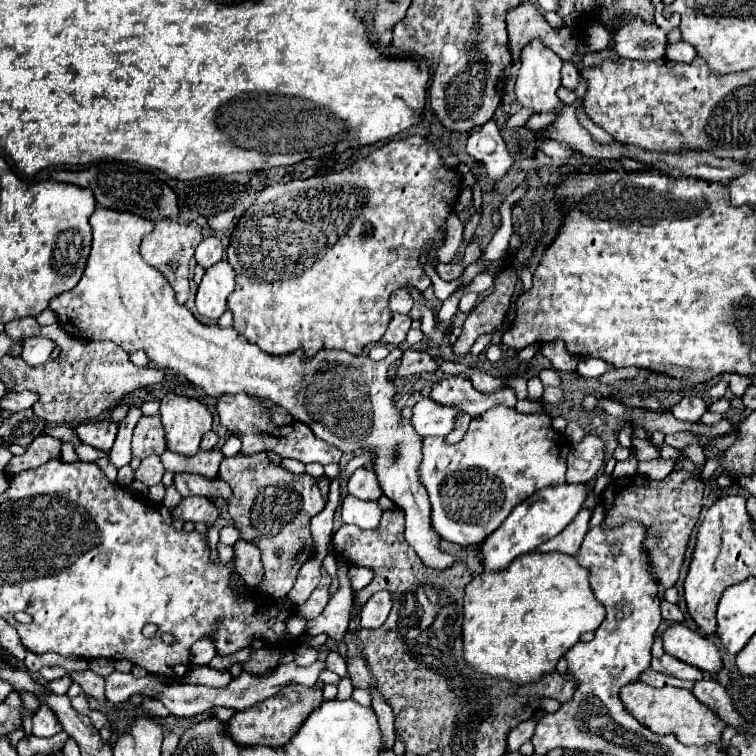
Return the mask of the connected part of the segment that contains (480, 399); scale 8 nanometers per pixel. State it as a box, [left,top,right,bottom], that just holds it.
[431,375,517,417]

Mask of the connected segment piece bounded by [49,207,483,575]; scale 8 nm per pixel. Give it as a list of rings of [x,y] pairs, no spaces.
[[[97,207],[93,215],[89,217],[89,223],[93,227],[93,245],[91,245],[91,253],[89,253],[83,277],[75,289],[55,297],[49,305],[49,309],[57,313],[59,325],[69,335],[77,339],[89,339],[89,341],[97,341],[97,339],[113,341],[127,353],[143,349],[155,367],[173,369],[175,373],[185,375],[193,385],[199,385],[209,395],[247,393],[259,399],[267,399],[287,409],[295,421],[305,423],[307,427],[311,427],[311,431],[319,439],[335,445],[343,453],[357,453],[357,451],[373,453],[371,463],[377,473],[379,485],[383,493],[405,513],[405,521],[407,521],[405,539],[415,549],[415,553],[423,559],[423,563],[427,563],[427,567],[431,569],[445,571],[453,563],[463,561],[467,563],[467,569],[473,575],[483,571],[483,559],[481,559],[479,547],[475,549],[467,547],[459,555],[447,555],[441,549],[441,537],[435,533],[431,525],[431,503],[429,503],[425,487],[419,481],[419,465],[423,459],[423,453],[421,453],[423,437],[415,435],[415,429],[409,419],[401,419],[401,411],[395,407],[395,401],[393,401],[395,385],[387,377],[389,365],[401,357],[397,355],[397,351],[391,351],[391,355],[387,355],[383,361],[377,361],[377,363],[365,355],[351,357],[351,353],[347,351],[331,351],[331,349],[321,349],[311,357],[307,357],[303,349],[289,353],[289,355],[269,355],[265,351],[259,351],[257,345],[251,345],[247,339],[235,333],[233,327],[223,329],[219,325],[203,325],[193,317],[193,313],[187,307],[175,301],[169,281],[155,267],[145,263],[139,253],[141,239],[153,229],[153,221],[143,219],[139,215],[123,213],[123,211]]]

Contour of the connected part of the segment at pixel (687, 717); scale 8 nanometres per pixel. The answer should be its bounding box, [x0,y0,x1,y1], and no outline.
[619,681,725,745]

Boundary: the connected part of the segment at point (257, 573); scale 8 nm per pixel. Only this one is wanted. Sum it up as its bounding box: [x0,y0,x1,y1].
[235,541,263,587]

